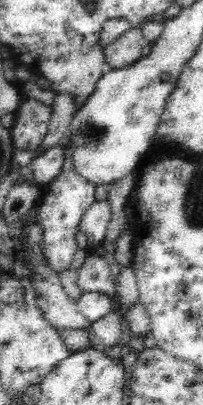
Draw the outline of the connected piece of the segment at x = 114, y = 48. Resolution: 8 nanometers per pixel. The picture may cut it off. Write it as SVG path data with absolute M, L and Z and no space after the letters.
M134 26L110 45L103 47L107 68L122 69L142 58L143 34L140 26Z

